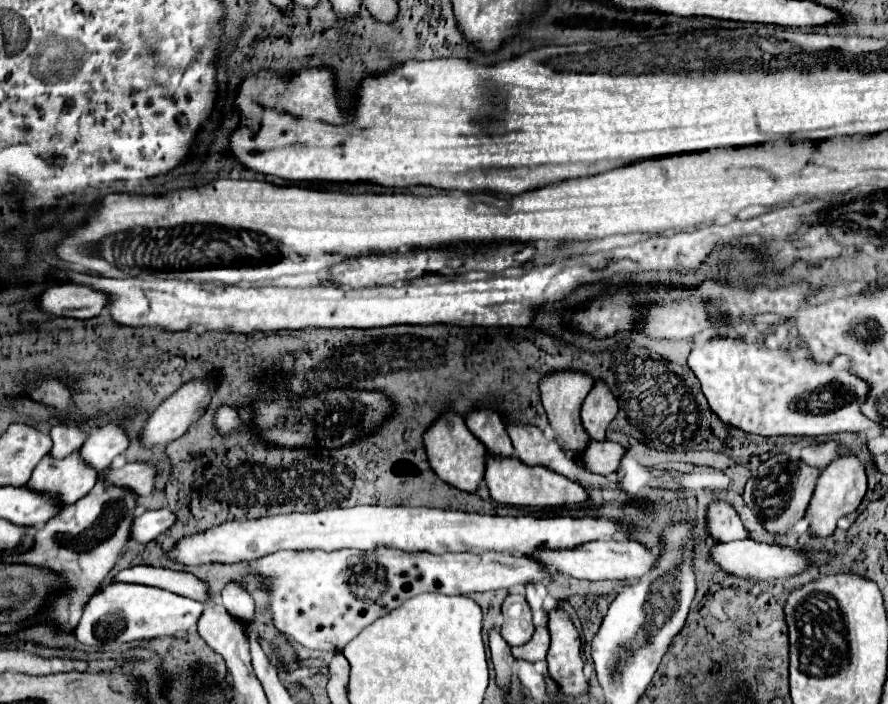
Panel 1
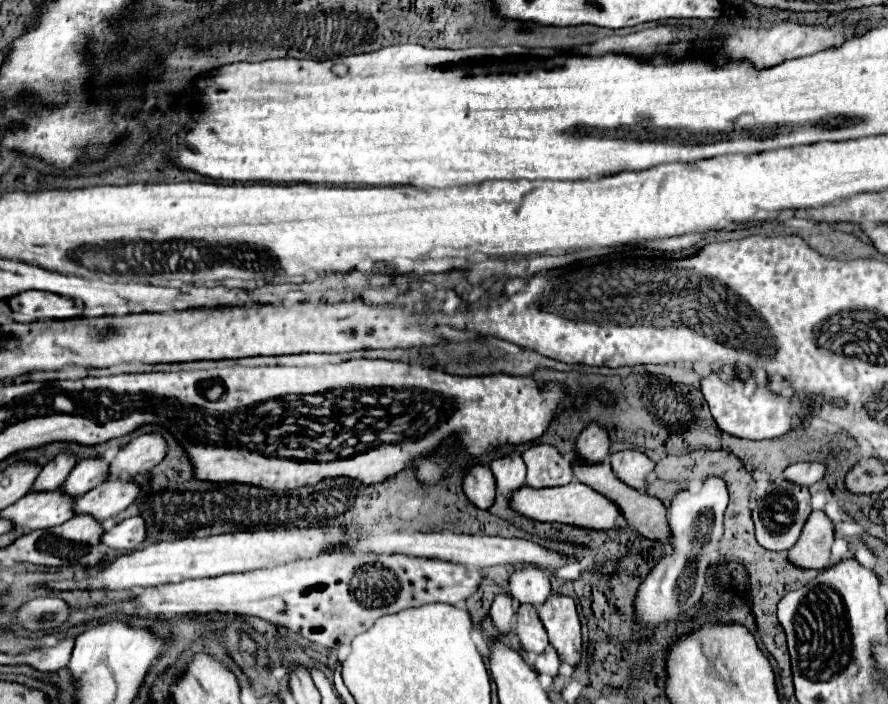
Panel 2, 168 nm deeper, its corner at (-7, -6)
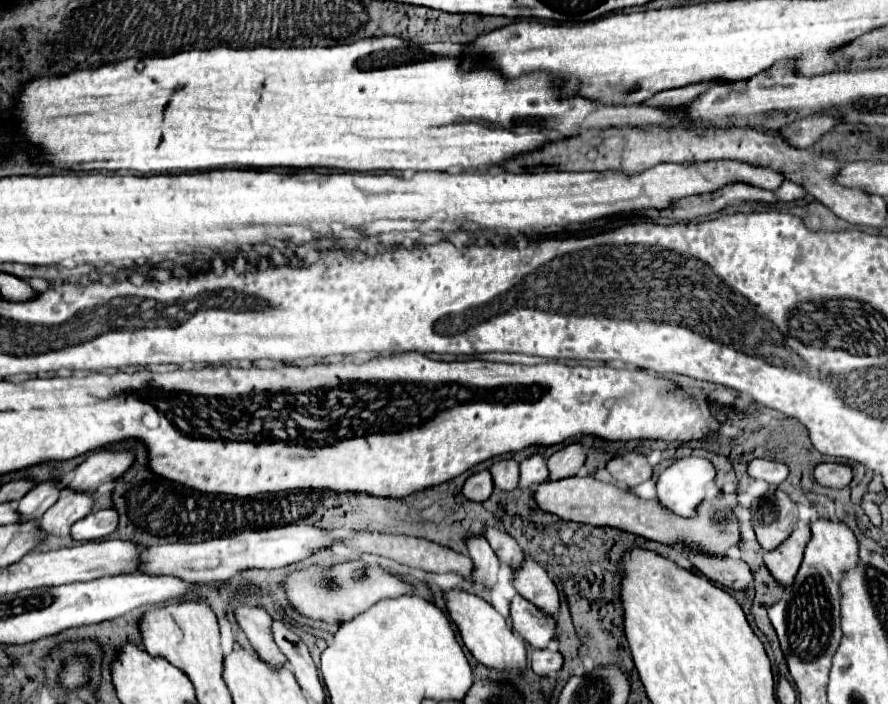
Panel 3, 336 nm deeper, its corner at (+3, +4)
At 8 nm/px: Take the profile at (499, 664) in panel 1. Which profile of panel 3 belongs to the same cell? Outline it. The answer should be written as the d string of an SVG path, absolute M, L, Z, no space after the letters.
M465 534L465 546L469 550L469 556L475 562L475 572L473 572L473 582L491 588L497 582L497 572L499 572L499 560L489 546L489 542L481 534Z

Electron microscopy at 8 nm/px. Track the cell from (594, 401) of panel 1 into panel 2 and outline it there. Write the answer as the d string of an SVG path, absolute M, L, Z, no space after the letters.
M591 422L577 438L577 454L585 462L603 462L609 454L609 444L607 430L601 424Z

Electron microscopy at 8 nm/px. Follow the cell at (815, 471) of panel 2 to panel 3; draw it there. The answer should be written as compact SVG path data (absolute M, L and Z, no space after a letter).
M751 460L749 466L747 466L747 474L751 478L759 478L759 480L765 480L769 484L781 484L787 474L789 474L789 468L781 462L775 462L775 460Z

